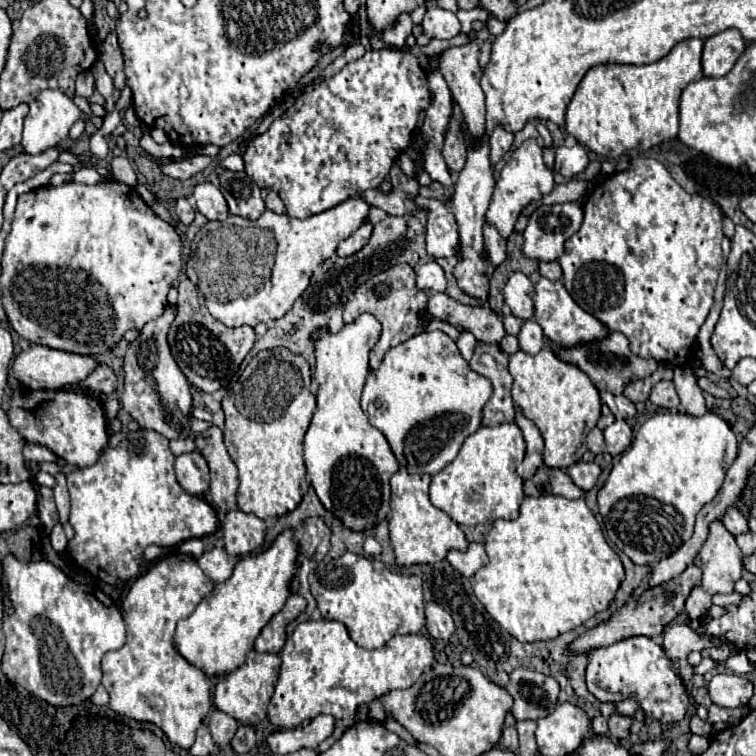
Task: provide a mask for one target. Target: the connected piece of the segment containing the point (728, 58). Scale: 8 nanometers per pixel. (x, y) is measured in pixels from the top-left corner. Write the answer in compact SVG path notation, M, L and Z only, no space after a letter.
M726 29L718 35L712 35L704 43L702 53L702 69L706 77L722 77L730 67L734 67L736 59L744 53L746 43L738 29Z

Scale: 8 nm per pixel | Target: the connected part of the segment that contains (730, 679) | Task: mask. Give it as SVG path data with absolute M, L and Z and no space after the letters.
M734 673L714 675L708 685L708 695L712 703L720 707L728 707L728 709L746 705L752 693L754 693L752 683L746 677L738 677Z

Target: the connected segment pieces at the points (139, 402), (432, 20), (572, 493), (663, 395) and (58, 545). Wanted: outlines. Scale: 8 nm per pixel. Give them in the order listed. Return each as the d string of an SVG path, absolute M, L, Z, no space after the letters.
M166 305L164 313L156 317L154 321L146 323L138 337L130 343L126 357L124 357L124 393L122 393L122 409L132 415L140 423L142 429L152 429L166 439L178 439L178 437L192 437L194 433L188 427L188 411L192 407L192 395L186 377L178 369L166 335L176 317L176 307Z
M428 7L424 21L424 35L432 39L452 39L460 33L460 21L452 11L440 7Z
M542 465L536 475L528 481L524 481L524 493L530 497L538 497L538 495L560 495L566 499L578 499L584 495L582 489L578 489L570 477L566 475L566 471L562 469L552 469Z
M660 381L654 385L652 393L650 393L650 401L658 407L666 407L666 409L678 409L680 399L678 393L674 389L672 381Z
M56 525L56 527L52 529L52 533L50 533L50 543L52 543L52 547L54 547L56 551L64 551L68 539L66 539L66 535L64 535L62 525Z

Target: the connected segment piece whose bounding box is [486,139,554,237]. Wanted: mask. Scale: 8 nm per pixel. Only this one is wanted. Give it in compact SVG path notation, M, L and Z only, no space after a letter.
M526 139L510 157L510 161L504 165L500 179L496 181L494 195L490 201L490 209L486 213L486 221L490 221L502 237L508 237L514 231L514 225L522 213L522 209L532 203L542 199L546 193L550 193L554 187L554 177L552 171L544 165L542 159L542 147L538 145L536 139Z

